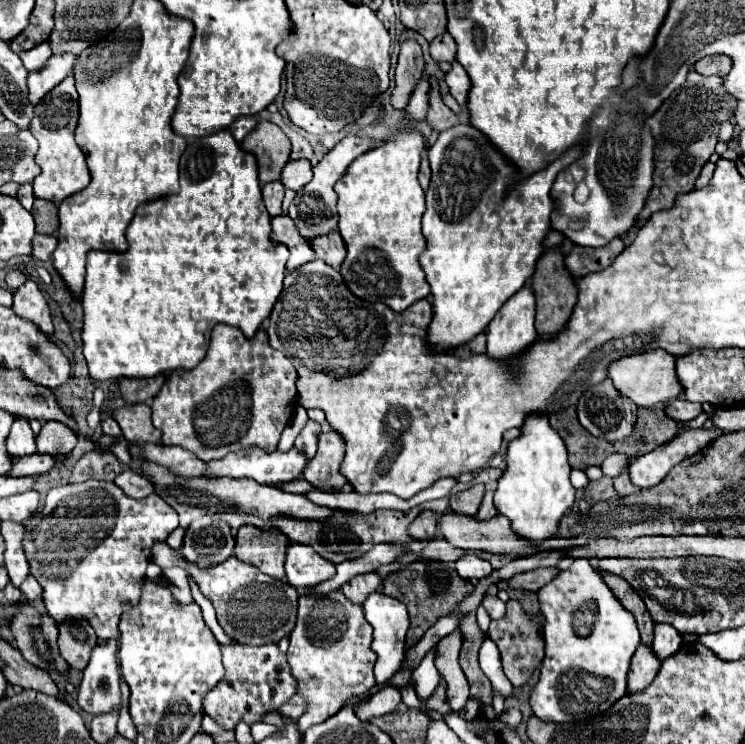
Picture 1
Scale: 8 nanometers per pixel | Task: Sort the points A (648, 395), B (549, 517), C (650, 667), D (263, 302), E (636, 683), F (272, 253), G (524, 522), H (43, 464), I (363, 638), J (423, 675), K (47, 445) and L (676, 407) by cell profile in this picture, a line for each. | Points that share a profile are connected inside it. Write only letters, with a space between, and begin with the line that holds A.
A
B G
C E
D F
H
I
J
K
L

